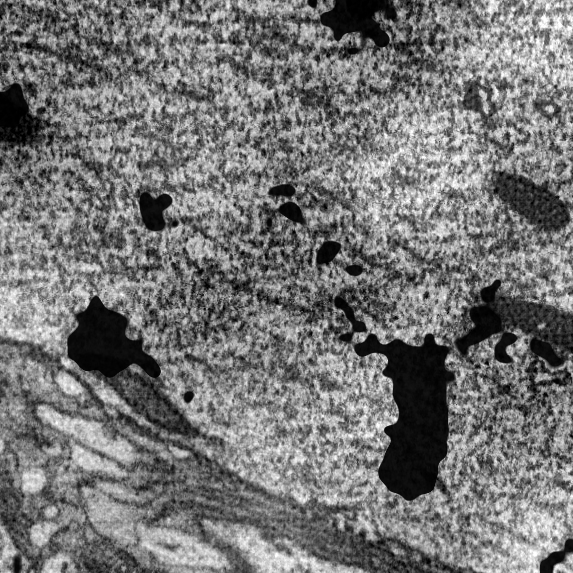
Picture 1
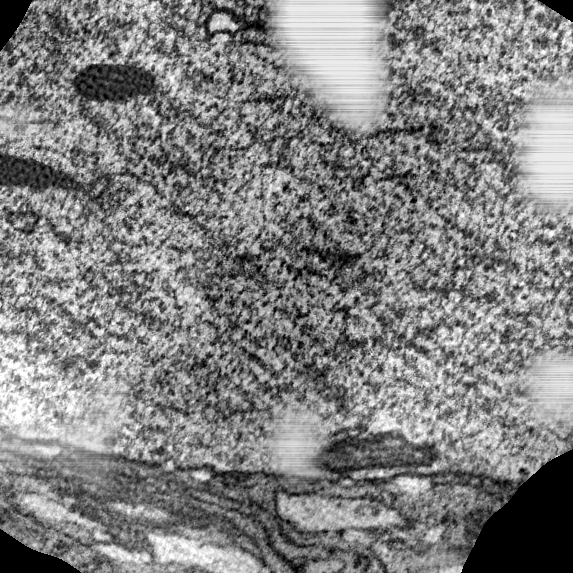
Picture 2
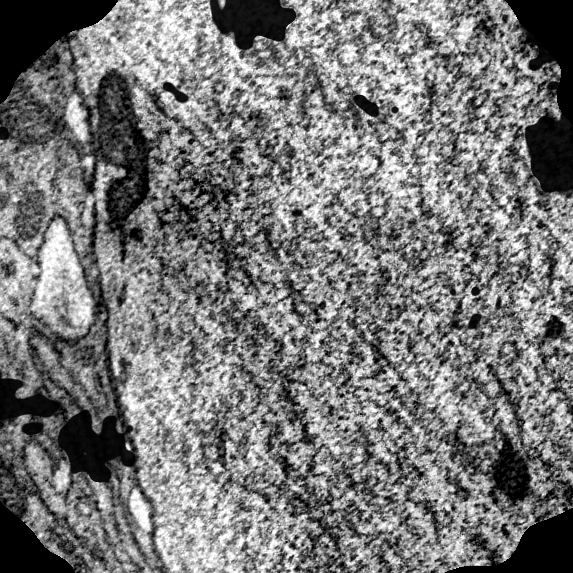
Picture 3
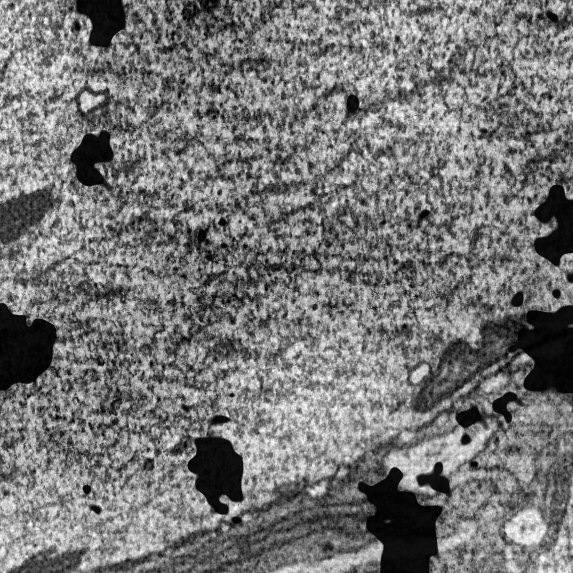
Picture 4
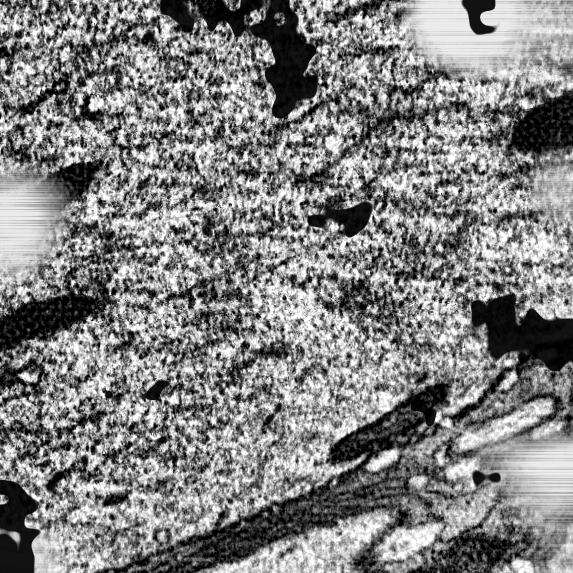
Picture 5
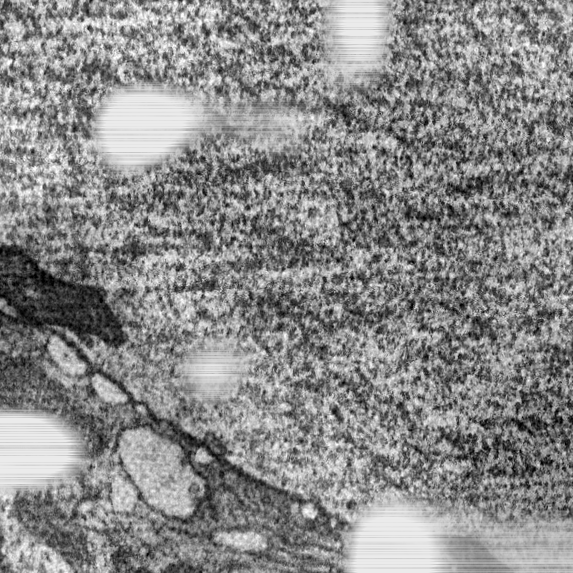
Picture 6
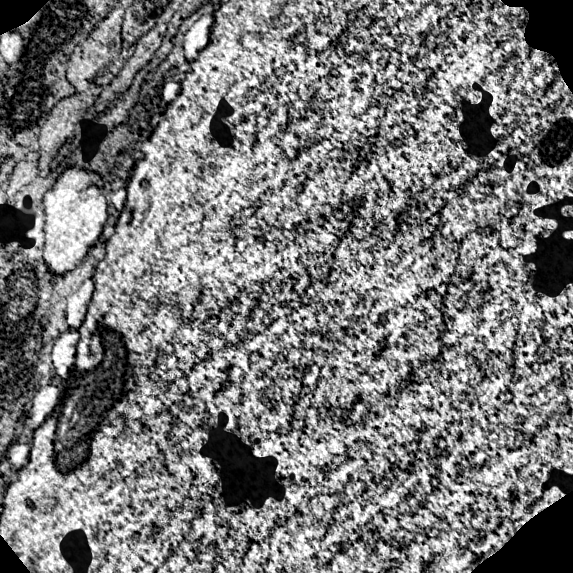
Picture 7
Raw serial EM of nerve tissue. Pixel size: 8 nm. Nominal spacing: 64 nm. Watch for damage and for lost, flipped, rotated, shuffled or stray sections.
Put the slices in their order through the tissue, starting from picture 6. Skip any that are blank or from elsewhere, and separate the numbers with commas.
6, 7, 3, 4, 2, 1, 5

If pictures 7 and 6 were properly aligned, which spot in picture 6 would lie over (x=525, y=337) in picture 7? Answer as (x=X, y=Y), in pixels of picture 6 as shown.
(x=452, y=107)

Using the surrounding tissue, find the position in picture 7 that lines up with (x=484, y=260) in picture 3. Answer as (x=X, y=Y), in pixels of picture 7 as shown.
(x=471, y=359)

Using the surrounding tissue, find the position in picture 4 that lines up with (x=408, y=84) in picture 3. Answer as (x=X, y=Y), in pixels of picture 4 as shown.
(x=371, y=66)

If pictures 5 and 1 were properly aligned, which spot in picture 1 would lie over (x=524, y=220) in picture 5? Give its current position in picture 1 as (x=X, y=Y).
(x=48, y=220)

